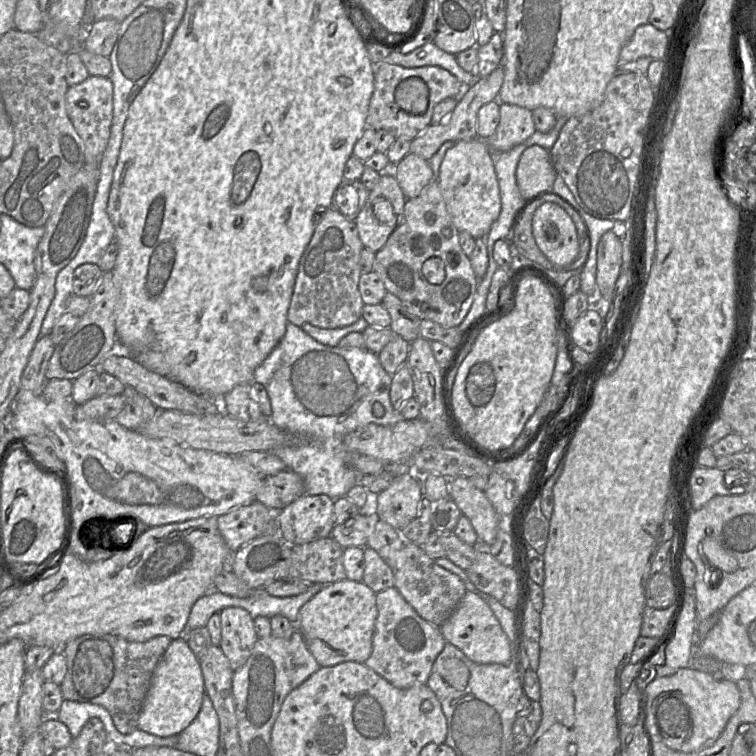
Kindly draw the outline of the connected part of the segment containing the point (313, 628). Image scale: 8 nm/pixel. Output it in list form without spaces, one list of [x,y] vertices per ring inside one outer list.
[[[343,579],[325,585],[301,607],[296,629],[304,636],[320,667],[346,661],[365,663],[372,653],[377,616],[376,593],[363,582]]]

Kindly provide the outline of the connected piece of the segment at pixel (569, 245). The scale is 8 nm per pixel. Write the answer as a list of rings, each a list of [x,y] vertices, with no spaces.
[[[553,202],[541,204],[532,218],[532,231],[540,251],[556,266],[568,266],[579,253],[575,224],[567,212]]]

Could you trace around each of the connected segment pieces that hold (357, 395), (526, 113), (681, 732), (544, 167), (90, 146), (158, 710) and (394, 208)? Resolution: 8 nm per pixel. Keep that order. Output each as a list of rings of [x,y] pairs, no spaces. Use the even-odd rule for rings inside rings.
[[[288,321],[286,325],[286,332],[278,345],[272,350],[269,356],[255,369],[254,382],[259,382],[266,388],[271,400],[272,414],[271,421],[280,429],[290,433],[294,437],[298,438],[298,445],[294,446],[282,446],[272,450],[286,465],[286,470],[292,470],[299,474],[304,481],[305,494],[307,495],[319,495],[325,494],[334,501],[340,497],[346,497],[350,488],[353,488],[357,484],[360,484],[361,474],[353,467],[354,458],[362,455],[357,452],[351,451],[344,443],[344,436],[362,426],[369,423],[376,423],[380,425],[392,425],[401,420],[404,420],[400,411],[394,409],[390,400],[390,389],[392,385],[392,375],[390,375],[382,366],[378,354],[375,354],[366,348],[358,347],[340,347],[340,346],[328,346],[316,341],[313,337],[307,334],[302,327],[297,326]],[[375,402],[380,402],[385,408],[385,413],[381,417],[373,415],[372,409]]]
[[[503,103],[500,104],[500,121],[495,133],[488,139],[483,140],[485,140],[490,147],[491,156],[491,150],[499,152],[508,151],[514,146],[523,143],[535,131],[536,129],[531,110],[521,106]]]
[[[692,667],[654,679],[642,695],[647,737],[684,753],[699,751],[716,741],[739,709],[741,699],[735,679],[716,679]]]
[[[534,145],[522,153],[516,169],[516,182],[524,199],[552,189],[556,176],[549,151]]]
[[[89,76],[66,92],[68,116],[85,145],[85,164],[100,167],[110,138],[113,119],[113,83],[109,77]]]
[[[181,637],[172,639],[157,663],[138,720],[138,729],[158,737],[179,735],[198,715],[205,695],[198,657]]]
[[[392,168],[381,173],[354,219],[364,247],[377,252],[385,245],[390,234],[401,224],[406,200]]]

